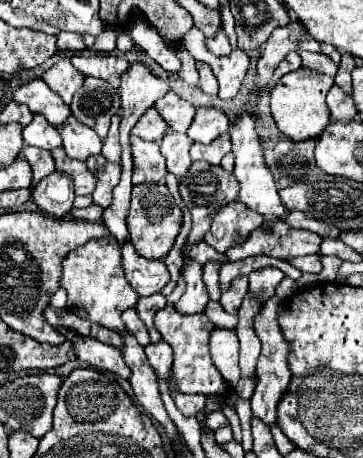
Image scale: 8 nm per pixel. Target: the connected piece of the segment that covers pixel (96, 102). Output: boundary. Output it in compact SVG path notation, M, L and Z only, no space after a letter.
M88 76L84 86L74 94L70 110L76 120L90 126L104 140L110 128L110 118L120 110L120 94L104 80Z

